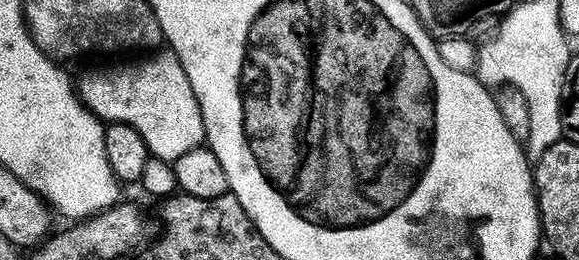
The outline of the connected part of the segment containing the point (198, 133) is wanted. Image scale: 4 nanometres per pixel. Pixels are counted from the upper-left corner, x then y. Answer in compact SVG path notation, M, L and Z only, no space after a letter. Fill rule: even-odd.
M163 48L144 58L147 58L144 62L131 62L128 66L111 66L108 70L89 71L80 82L78 79L77 93L83 105L104 123L120 122L137 128L137 132L141 132L141 140L145 140L148 155L173 164L177 156L204 145L201 108L197 104L193 84L189 84L189 76L185 76L185 68L174 50Z

